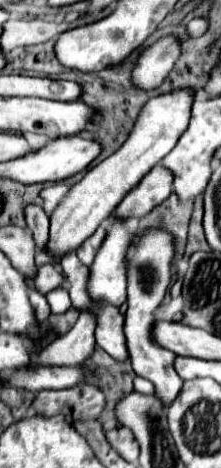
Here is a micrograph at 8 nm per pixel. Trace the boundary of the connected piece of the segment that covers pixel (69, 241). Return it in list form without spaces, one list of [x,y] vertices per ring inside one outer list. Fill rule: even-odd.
[[[178,88],[150,98],[138,114],[126,142],[70,188],[60,206],[50,214],[50,250],[58,250],[58,258],[62,258],[66,250],[78,248],[98,226],[106,226],[122,198],[176,146],[190,122],[194,94],[192,88]]]

